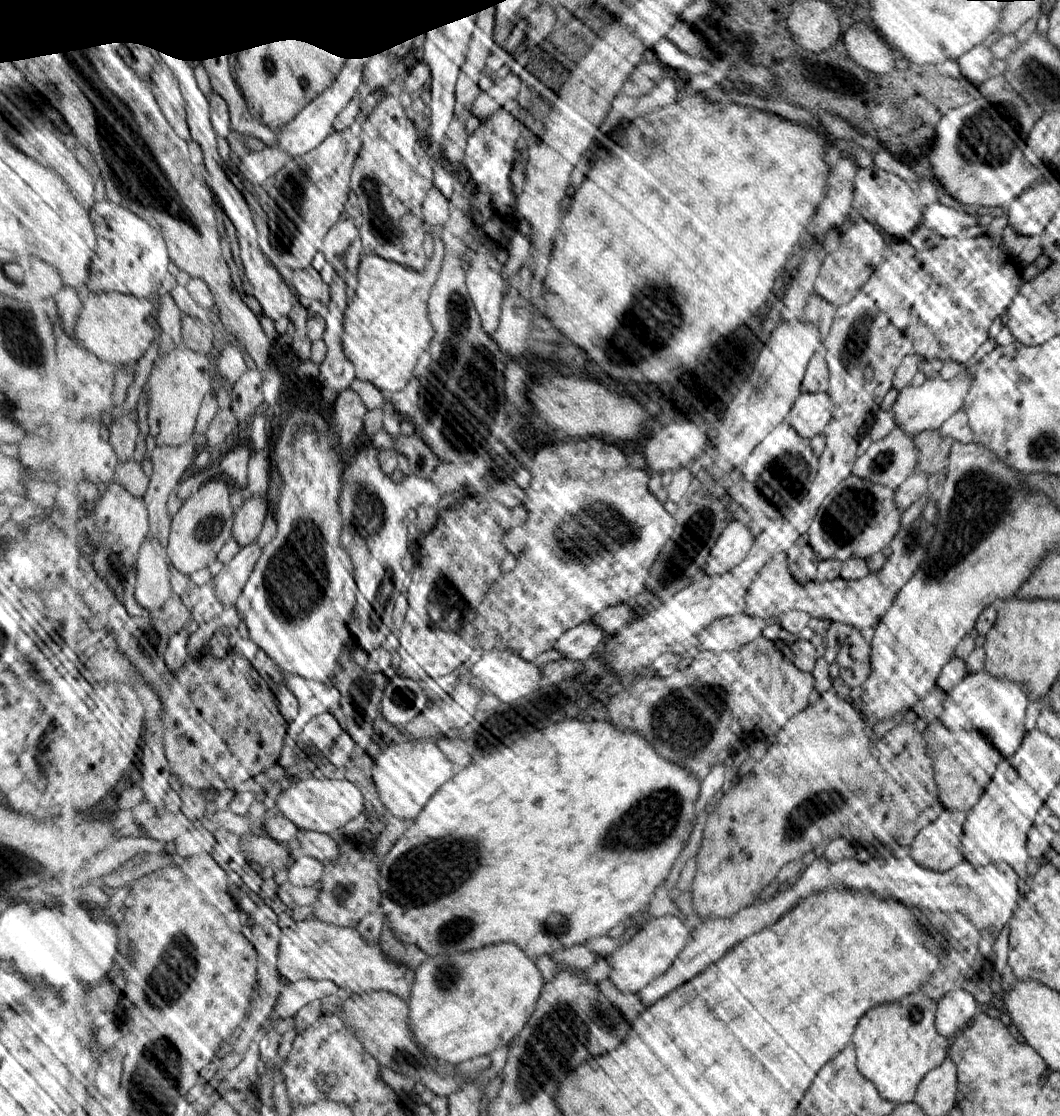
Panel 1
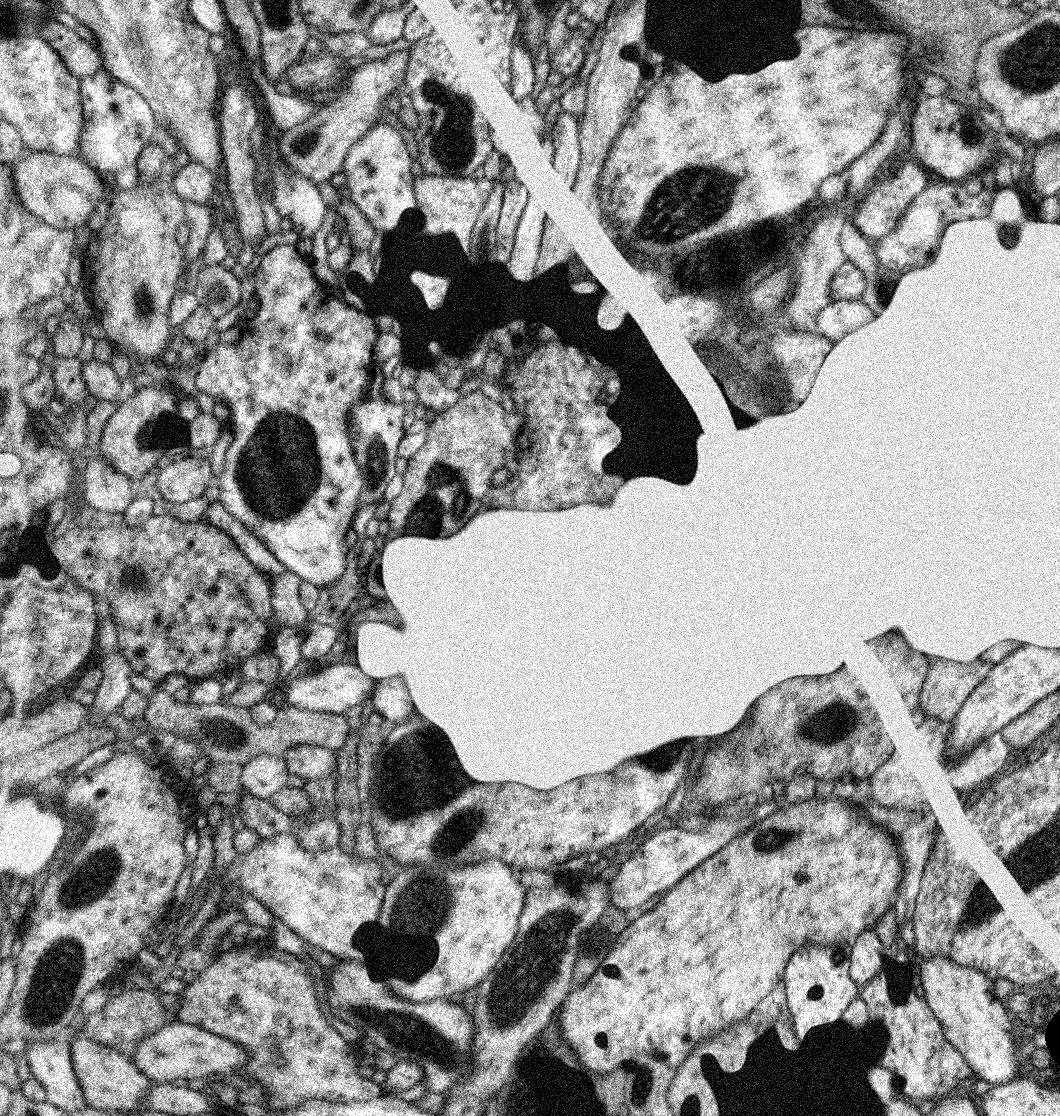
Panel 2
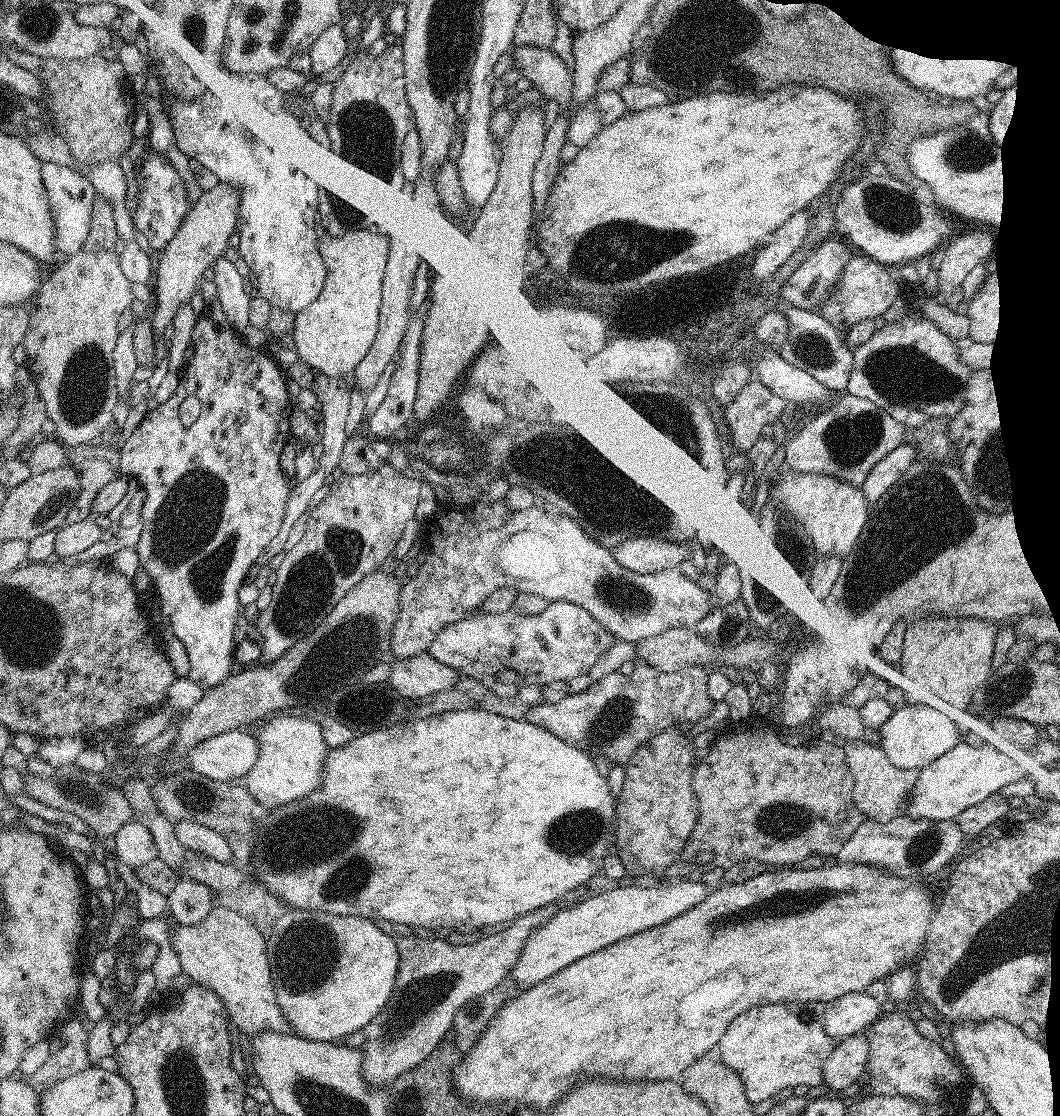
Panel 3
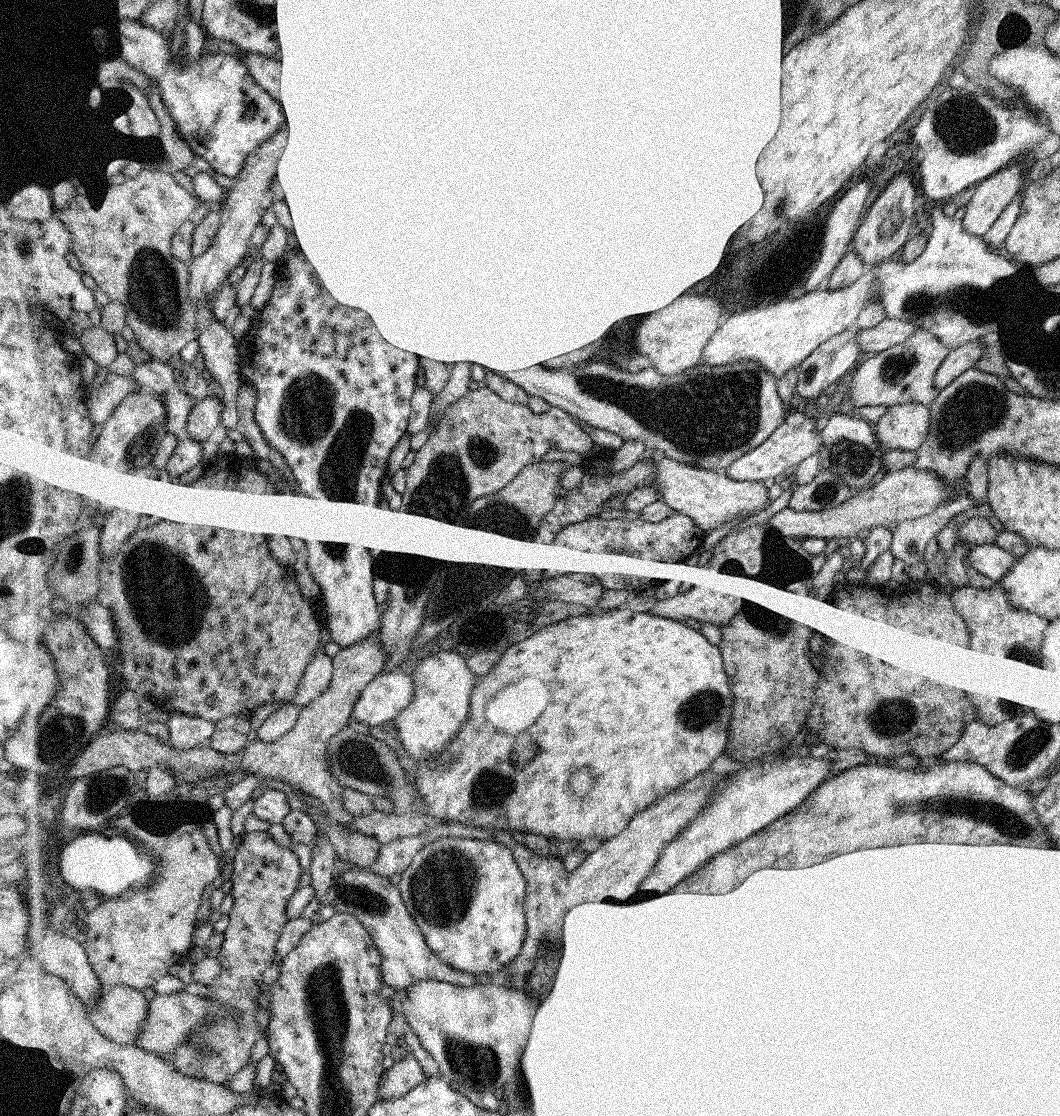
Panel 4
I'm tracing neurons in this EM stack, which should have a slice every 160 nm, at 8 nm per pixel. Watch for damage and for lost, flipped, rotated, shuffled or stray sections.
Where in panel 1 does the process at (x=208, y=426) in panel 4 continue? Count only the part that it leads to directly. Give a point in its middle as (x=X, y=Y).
(x=247, y=525)

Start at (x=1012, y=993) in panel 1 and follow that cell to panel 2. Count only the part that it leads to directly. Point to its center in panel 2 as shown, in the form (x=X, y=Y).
(x=964, y=1005)

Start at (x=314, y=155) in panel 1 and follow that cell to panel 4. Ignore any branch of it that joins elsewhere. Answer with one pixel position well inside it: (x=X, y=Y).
(x=250, y=198)

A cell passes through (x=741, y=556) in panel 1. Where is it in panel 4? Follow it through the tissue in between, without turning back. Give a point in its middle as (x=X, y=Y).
(x=792, y=442)

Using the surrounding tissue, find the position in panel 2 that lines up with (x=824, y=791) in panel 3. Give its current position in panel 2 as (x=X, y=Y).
(x=907, y=674)

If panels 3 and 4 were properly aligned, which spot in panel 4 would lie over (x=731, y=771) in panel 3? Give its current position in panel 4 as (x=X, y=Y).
(x=822, y=657)

